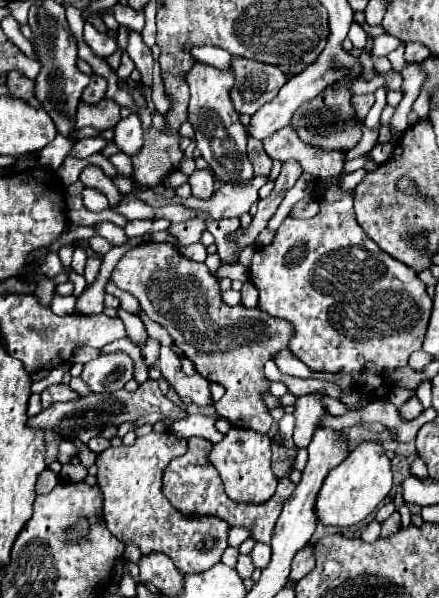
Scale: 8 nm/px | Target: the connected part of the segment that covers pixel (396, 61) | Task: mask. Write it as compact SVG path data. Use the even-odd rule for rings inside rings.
M400 44L400 48L396 48L394 52L390 52L390 54L388 54L388 60L390 60L392 68L394 68L396 72L400 72L402 66L406 66L406 60L404 60L404 44Z

